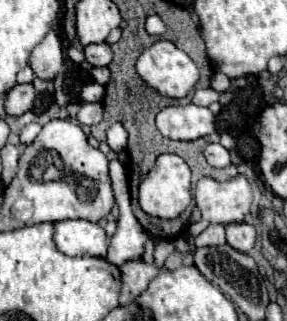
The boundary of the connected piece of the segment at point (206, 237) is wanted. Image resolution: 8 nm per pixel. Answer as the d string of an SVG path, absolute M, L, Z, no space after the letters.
M212 224L208 226L196 240L196 246L224 246L226 238L224 238L224 226L220 224Z

